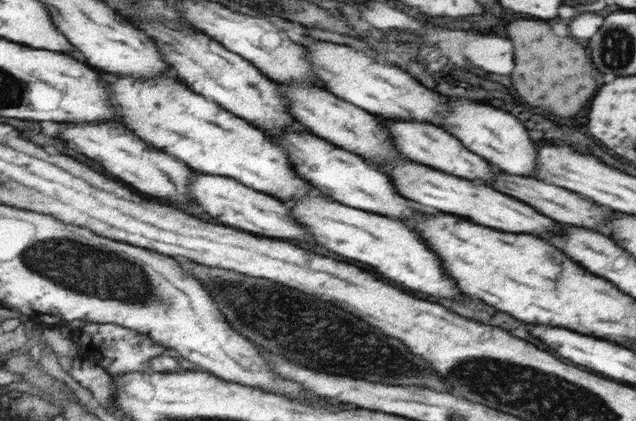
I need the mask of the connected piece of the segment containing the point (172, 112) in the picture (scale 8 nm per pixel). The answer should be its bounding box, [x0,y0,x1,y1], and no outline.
[106,73,316,201]

